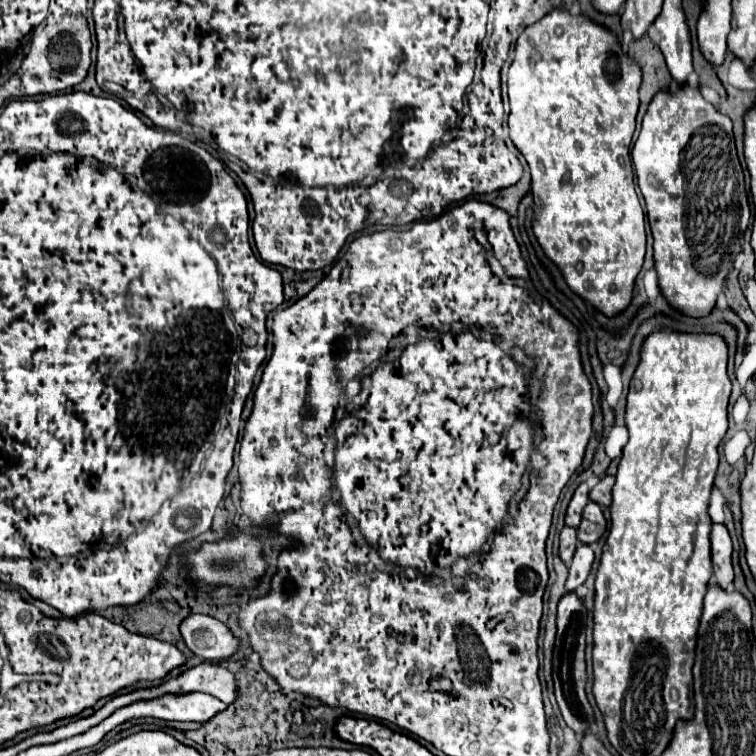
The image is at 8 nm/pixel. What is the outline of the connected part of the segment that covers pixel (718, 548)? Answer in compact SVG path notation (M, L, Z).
M722 523L712 525L710 543L712 543L712 567L714 567L716 583L728 589L732 585L734 571L732 571L732 539L726 525Z

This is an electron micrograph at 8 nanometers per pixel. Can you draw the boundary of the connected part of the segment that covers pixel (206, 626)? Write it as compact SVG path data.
M188 615L188 619L184 619L184 623L180 623L180 633L184 637L186 647L202 659L220 661L220 659L230 657L238 649L238 639L232 637L232 633L228 631L228 627L224 623L220 623L218 619L214 619L210 615Z

